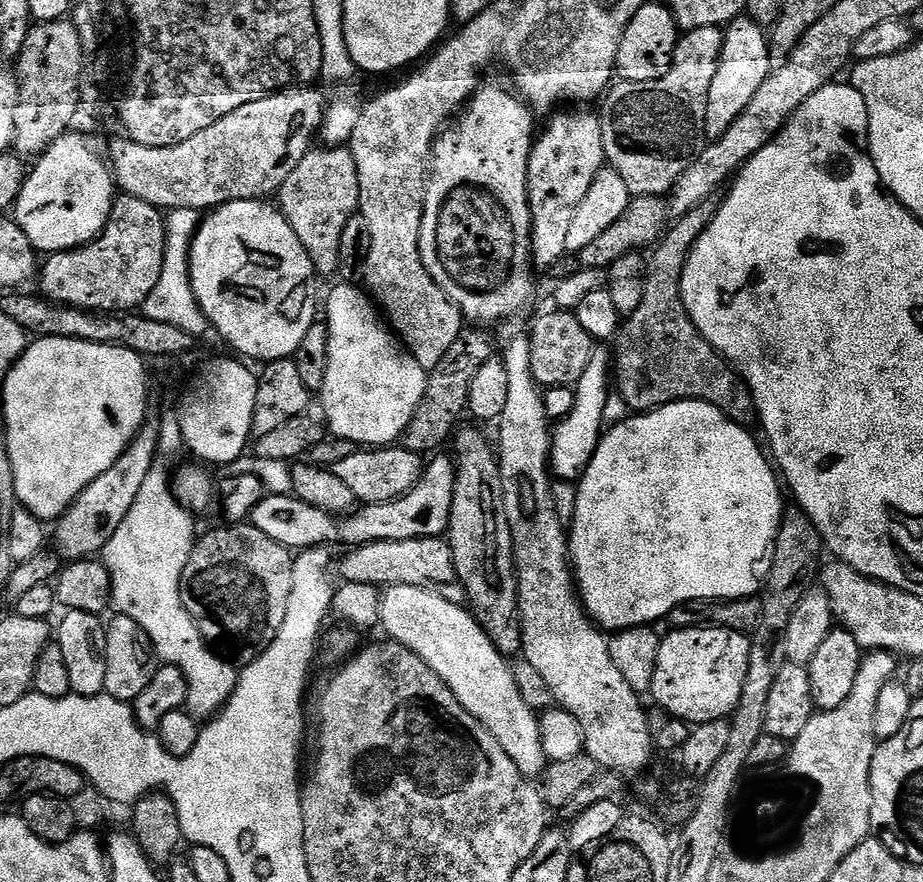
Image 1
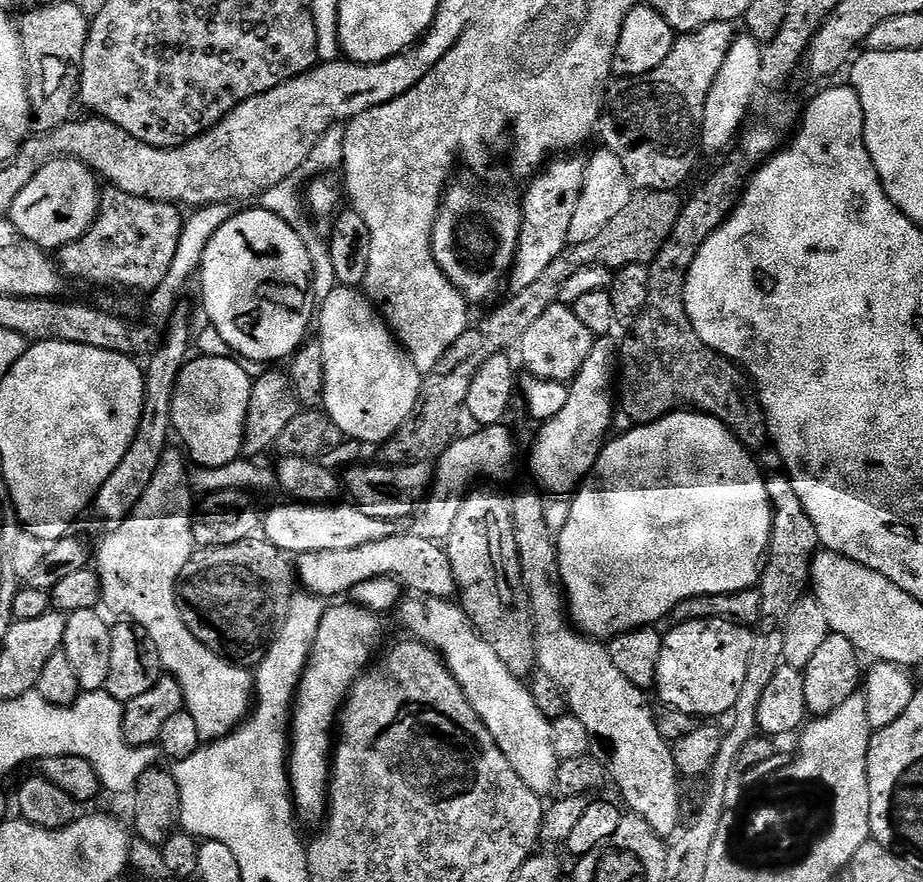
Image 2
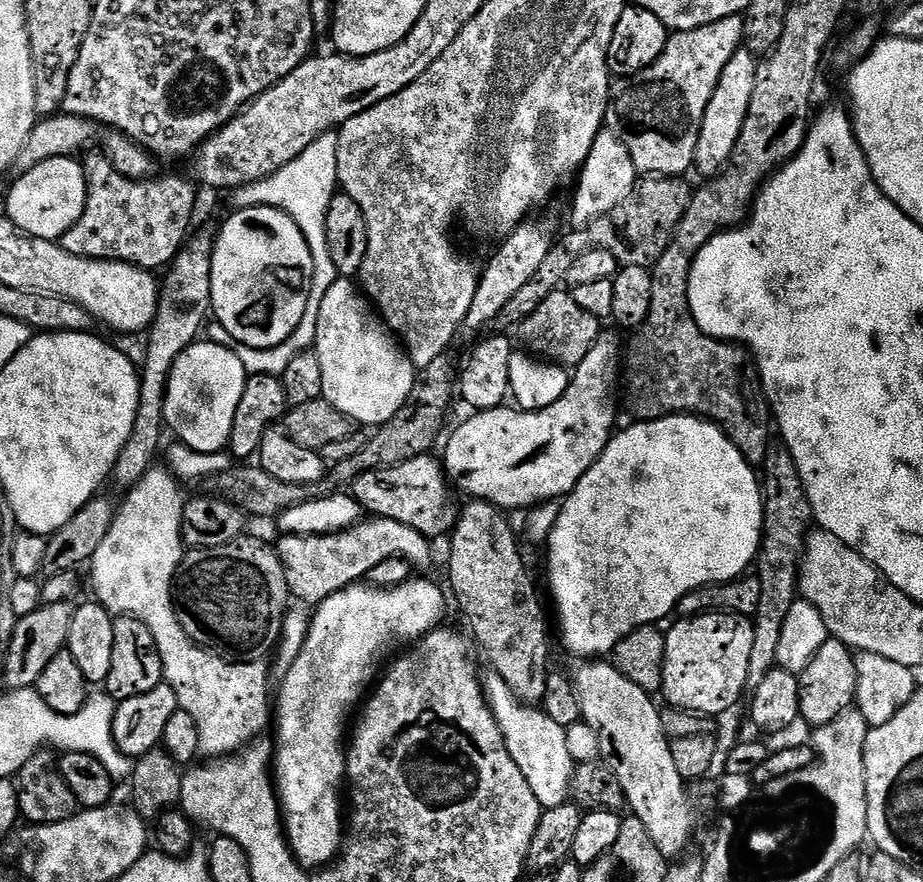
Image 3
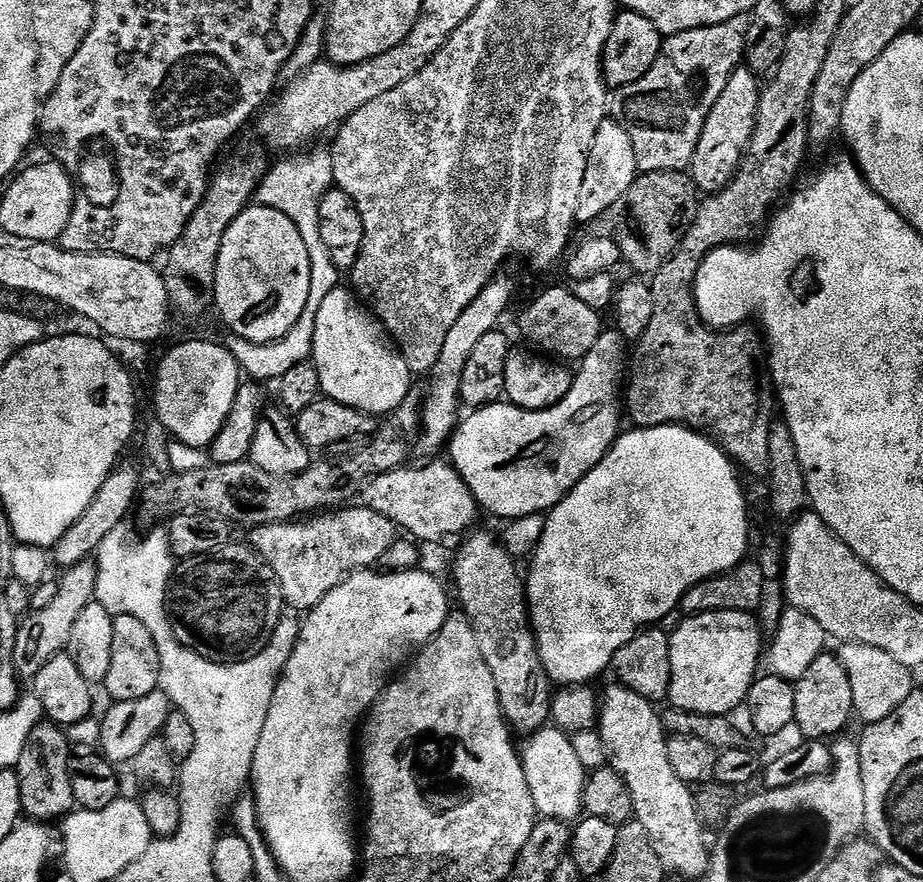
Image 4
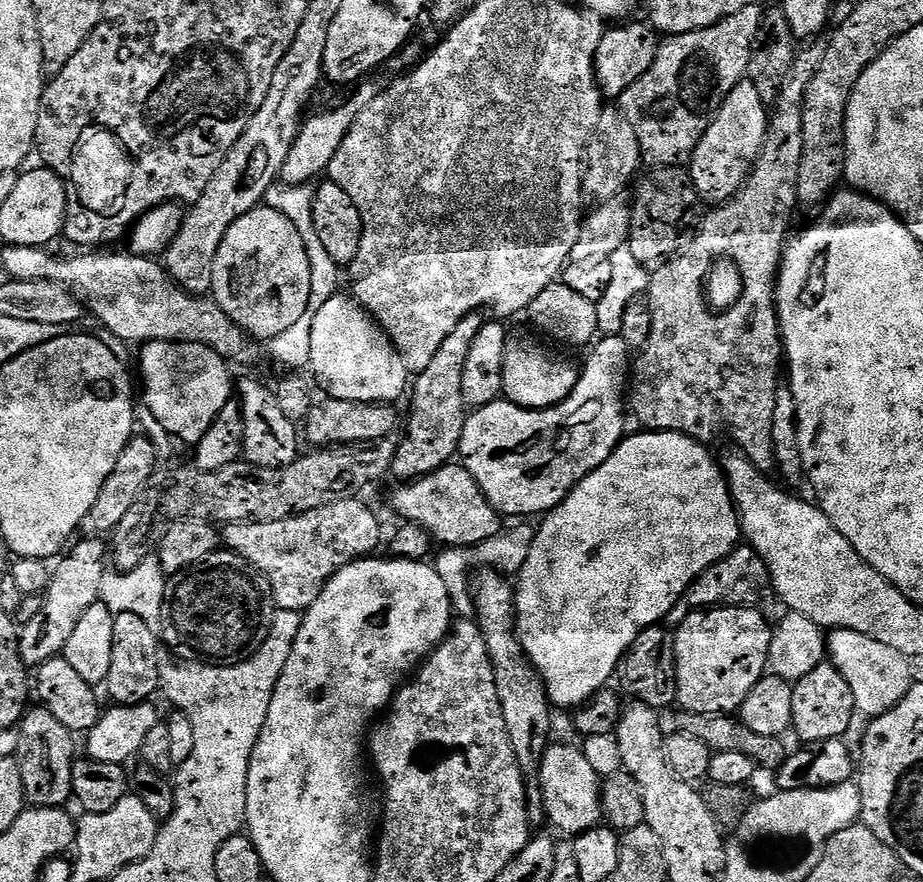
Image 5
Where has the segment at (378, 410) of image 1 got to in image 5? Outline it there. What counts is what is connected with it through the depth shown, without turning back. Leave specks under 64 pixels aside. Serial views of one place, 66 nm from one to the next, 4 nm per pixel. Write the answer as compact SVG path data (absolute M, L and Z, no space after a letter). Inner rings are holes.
M337 294L330 298L322 310L315 315L314 326L311 327L311 345L309 365L316 377L316 383L324 388L329 397L346 399L349 402L368 402L392 404L400 395L410 388L410 375L398 350L392 345L392 339L384 329L369 316L361 304L357 304L351 295Z

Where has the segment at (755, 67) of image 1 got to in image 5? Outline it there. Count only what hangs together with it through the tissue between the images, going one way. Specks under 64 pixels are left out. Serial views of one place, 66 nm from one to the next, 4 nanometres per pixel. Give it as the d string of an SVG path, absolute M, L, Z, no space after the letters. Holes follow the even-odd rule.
M745 78L736 83L734 90L730 90L713 116L706 134L702 134L698 146L692 151L692 185L701 201L709 200L707 203L712 206L724 204L744 185L764 145L769 115L769 109L758 94L754 82Z

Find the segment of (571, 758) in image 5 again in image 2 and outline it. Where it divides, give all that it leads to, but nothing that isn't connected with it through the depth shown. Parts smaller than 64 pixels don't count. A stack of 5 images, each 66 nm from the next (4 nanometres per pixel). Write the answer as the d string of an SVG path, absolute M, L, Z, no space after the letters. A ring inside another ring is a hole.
M408 598L399 605L401 622L412 631L409 633L415 639L440 654L462 694L466 694L474 714L478 714L498 750L506 754L506 762L510 762L514 774L518 774L518 778L522 778L522 782L526 782L526 786L530 786L537 796L547 797L547 792L551 793L556 787L556 776L562 761L554 750L553 721L544 717L538 706L534 706L531 687L502 666L498 654L486 646L459 603L431 598L412 599L416 600Z

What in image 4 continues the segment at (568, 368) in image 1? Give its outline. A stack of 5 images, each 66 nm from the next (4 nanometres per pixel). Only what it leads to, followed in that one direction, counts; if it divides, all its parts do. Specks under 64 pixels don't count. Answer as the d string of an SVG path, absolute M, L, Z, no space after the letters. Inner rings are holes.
M571 287L548 288L541 296L536 296L528 304L528 309L520 316L520 332L529 340L533 349L547 354L560 362L583 361L594 350L600 333L605 331L601 313L595 312L586 302L573 294Z

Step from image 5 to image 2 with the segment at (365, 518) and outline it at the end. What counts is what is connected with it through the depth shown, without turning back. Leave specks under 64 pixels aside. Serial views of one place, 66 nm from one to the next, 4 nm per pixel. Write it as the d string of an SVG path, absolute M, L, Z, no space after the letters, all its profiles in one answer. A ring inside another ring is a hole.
M397 534L381 541L366 542L354 550L322 550L297 555L294 560L294 572L304 583L305 593L329 598L343 597L360 582L371 579L392 577L400 582L405 589L413 588L413 593L433 600L448 600L457 595L454 582L454 570L450 570L450 558L447 551L437 541Z

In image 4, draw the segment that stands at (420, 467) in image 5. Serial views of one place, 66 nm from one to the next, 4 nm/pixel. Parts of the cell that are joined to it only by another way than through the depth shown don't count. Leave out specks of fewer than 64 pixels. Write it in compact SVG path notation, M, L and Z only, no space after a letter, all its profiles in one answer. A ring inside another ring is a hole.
M497 274L492 281L462 310L458 322L450 326L446 334L446 342L442 342L442 350L438 350L438 362L434 362L430 373L432 385L426 388L426 403L424 412L420 416L420 435L416 438L414 445L415 455L420 458L436 458L447 449L453 434L456 432L456 425L462 419L462 405L460 402L460 383L462 373L466 371L466 362L470 362L470 354L478 347L478 342L491 332L501 327L500 319L504 311L512 304L512 298L516 294L516 280L512 276Z

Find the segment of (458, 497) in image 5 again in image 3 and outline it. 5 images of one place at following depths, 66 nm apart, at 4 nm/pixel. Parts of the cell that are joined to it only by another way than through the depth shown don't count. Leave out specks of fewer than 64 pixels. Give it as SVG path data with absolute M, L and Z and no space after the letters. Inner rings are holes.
M432 454L419 456L410 458L410 462L400 464L396 468L364 472L351 485L351 495L355 496L361 509L373 517L402 522L429 538L447 537L456 527L458 508L448 501L450 481L443 463L434 457Z

